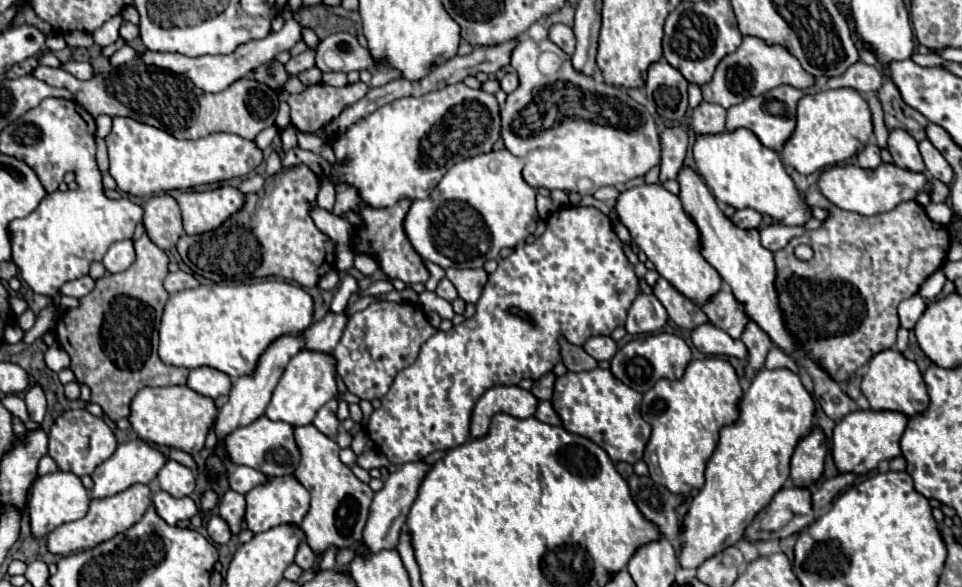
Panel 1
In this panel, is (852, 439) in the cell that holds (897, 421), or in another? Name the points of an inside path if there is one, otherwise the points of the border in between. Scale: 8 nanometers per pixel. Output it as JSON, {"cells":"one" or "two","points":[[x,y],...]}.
{"cells":"one","points":[[858,437]]}

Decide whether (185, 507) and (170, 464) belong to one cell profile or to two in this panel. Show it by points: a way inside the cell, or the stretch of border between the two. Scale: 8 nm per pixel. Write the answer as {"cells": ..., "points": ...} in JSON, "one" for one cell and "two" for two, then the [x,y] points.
{"cells":"two","points":[[158,488],[160,490],[166,491],[167,493],[170,493],[171,495],[173,495],[173,497],[181,498],[190,496]]}

